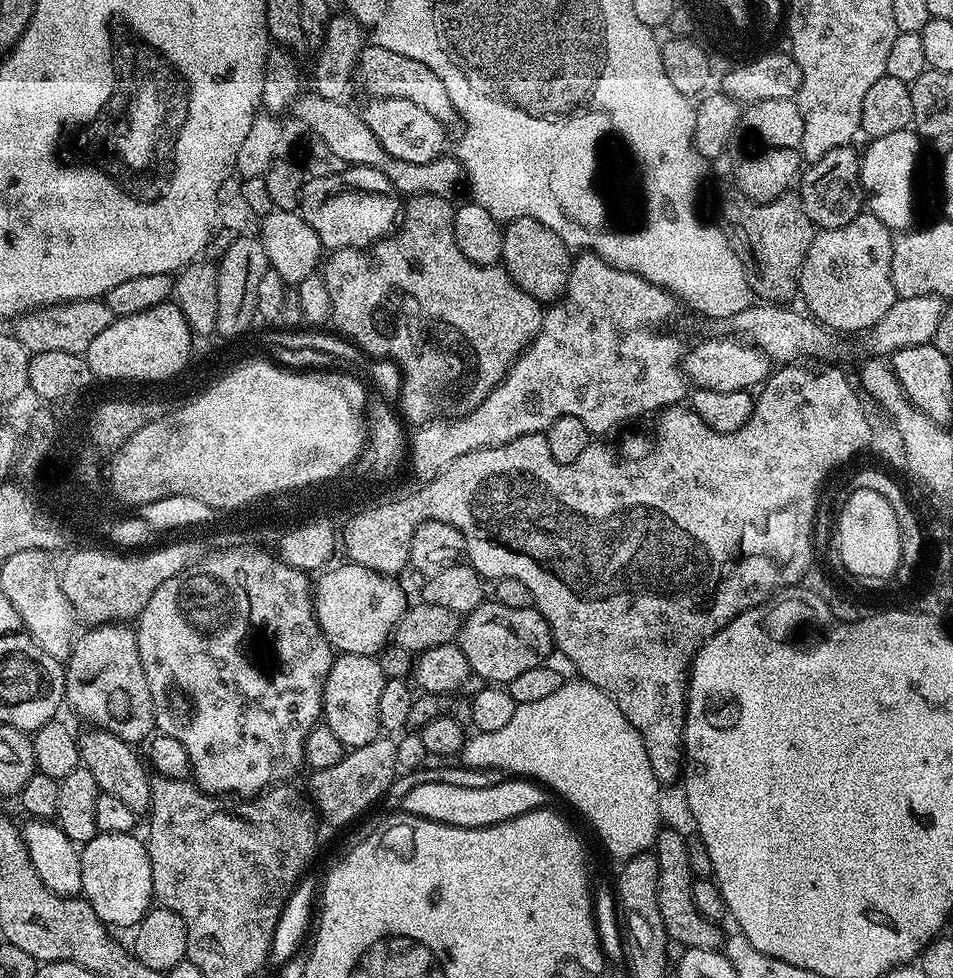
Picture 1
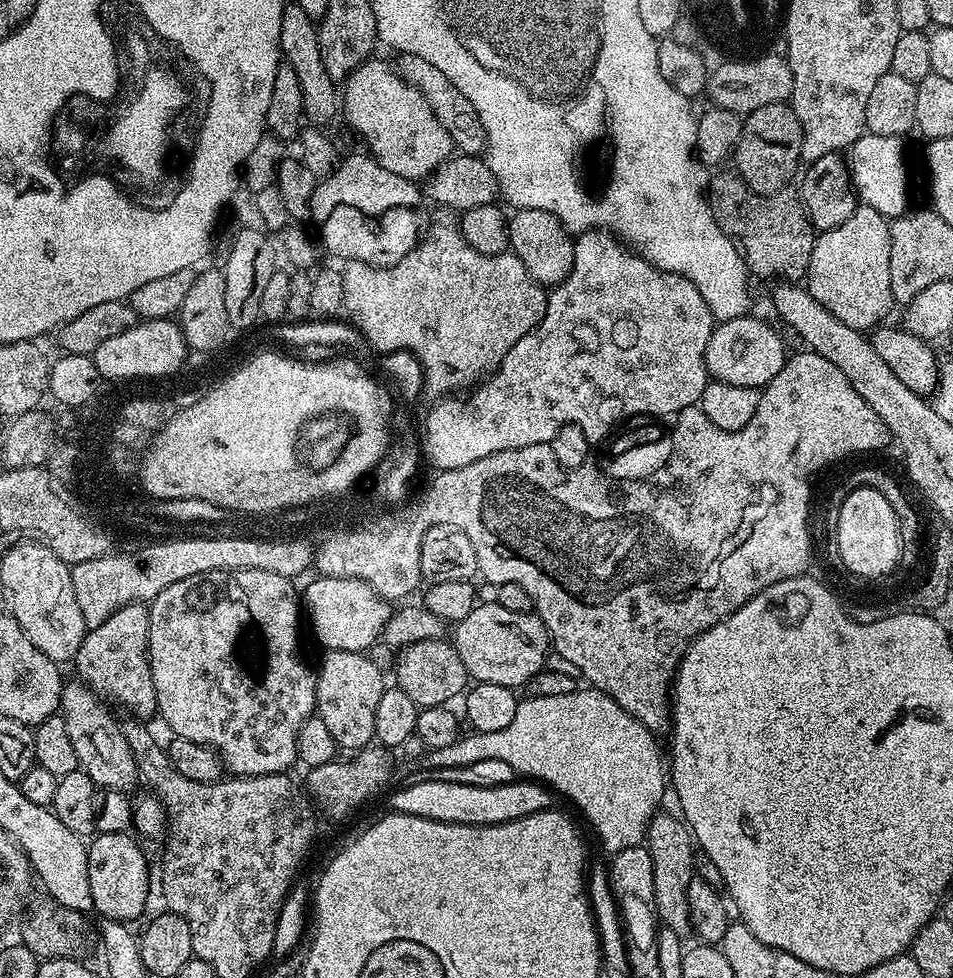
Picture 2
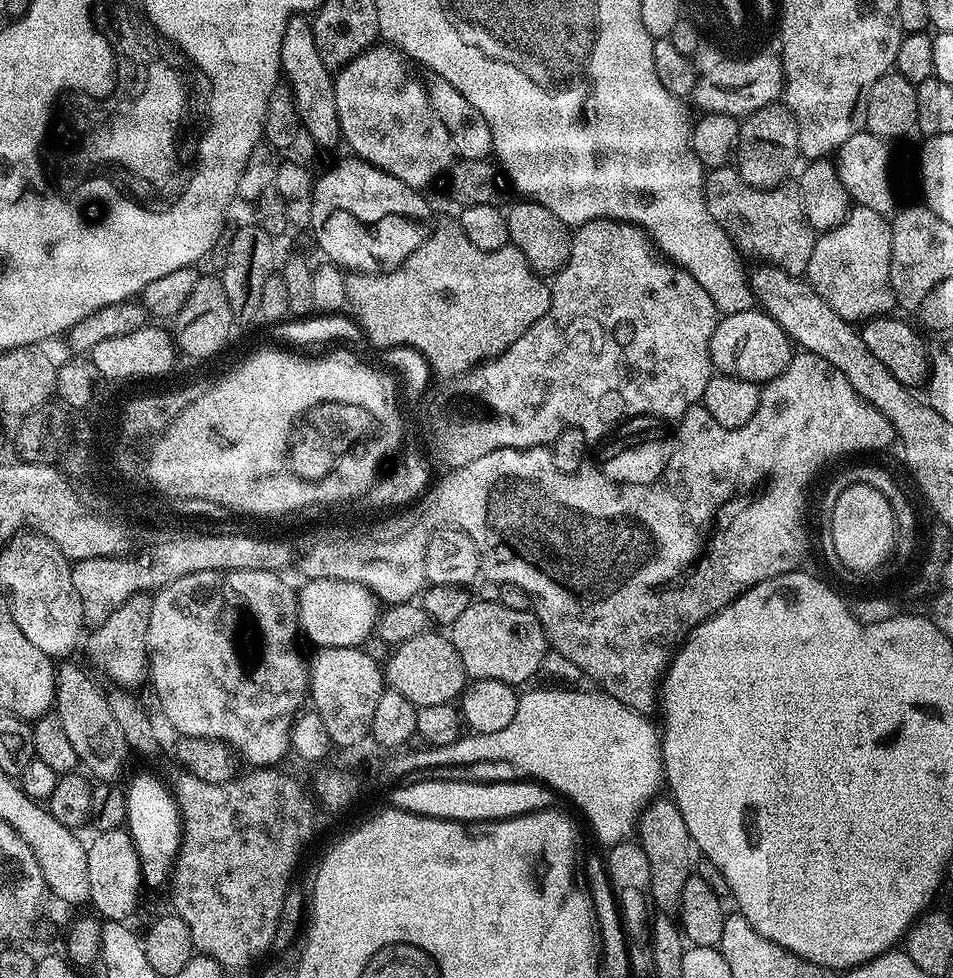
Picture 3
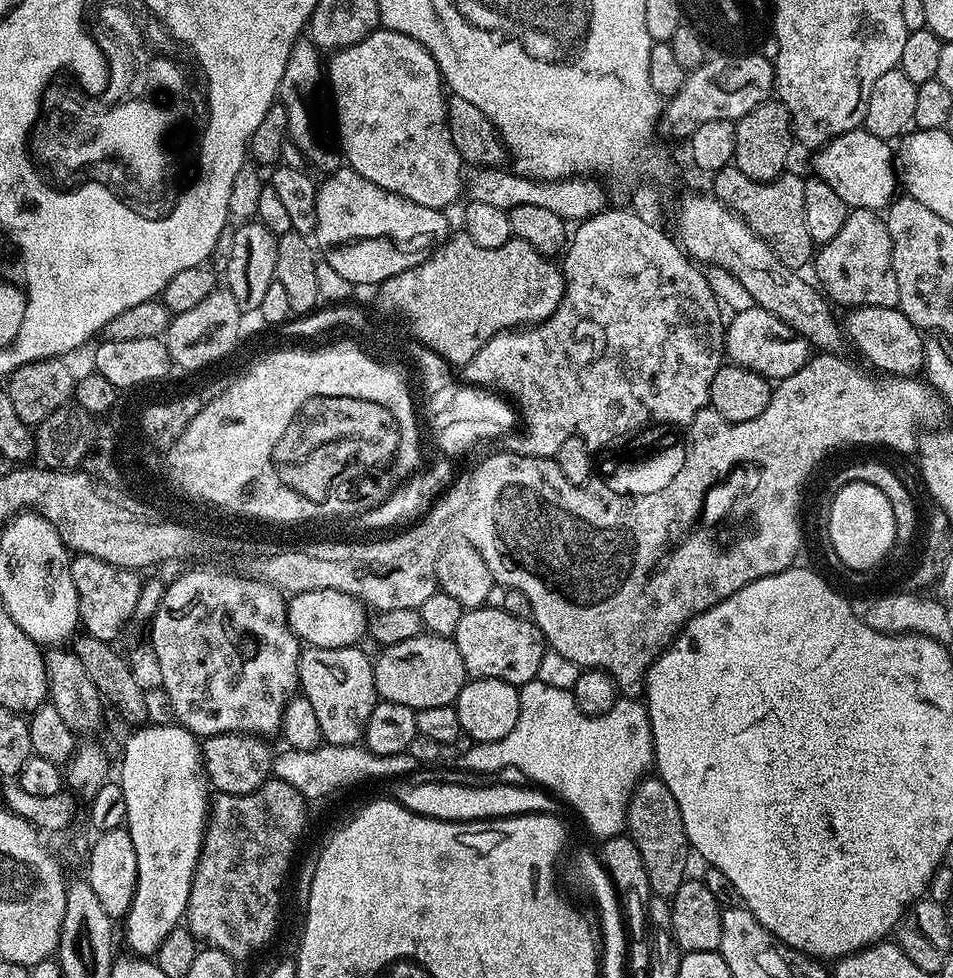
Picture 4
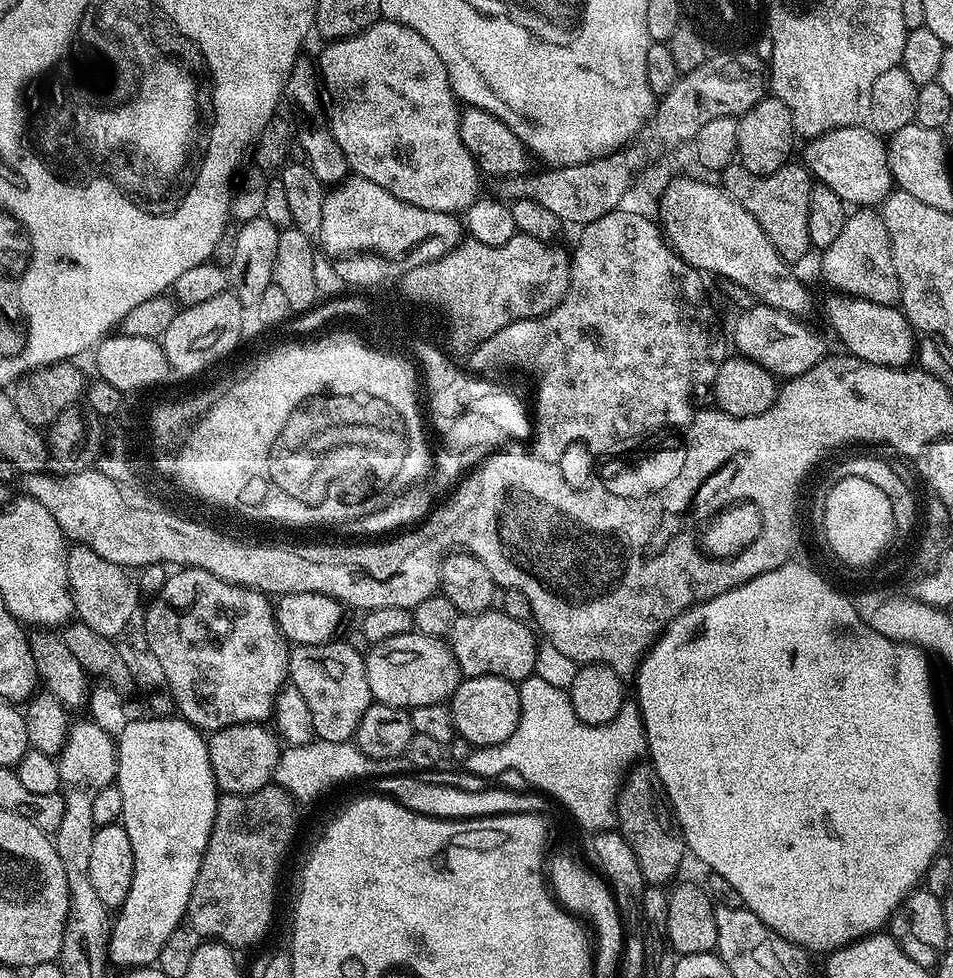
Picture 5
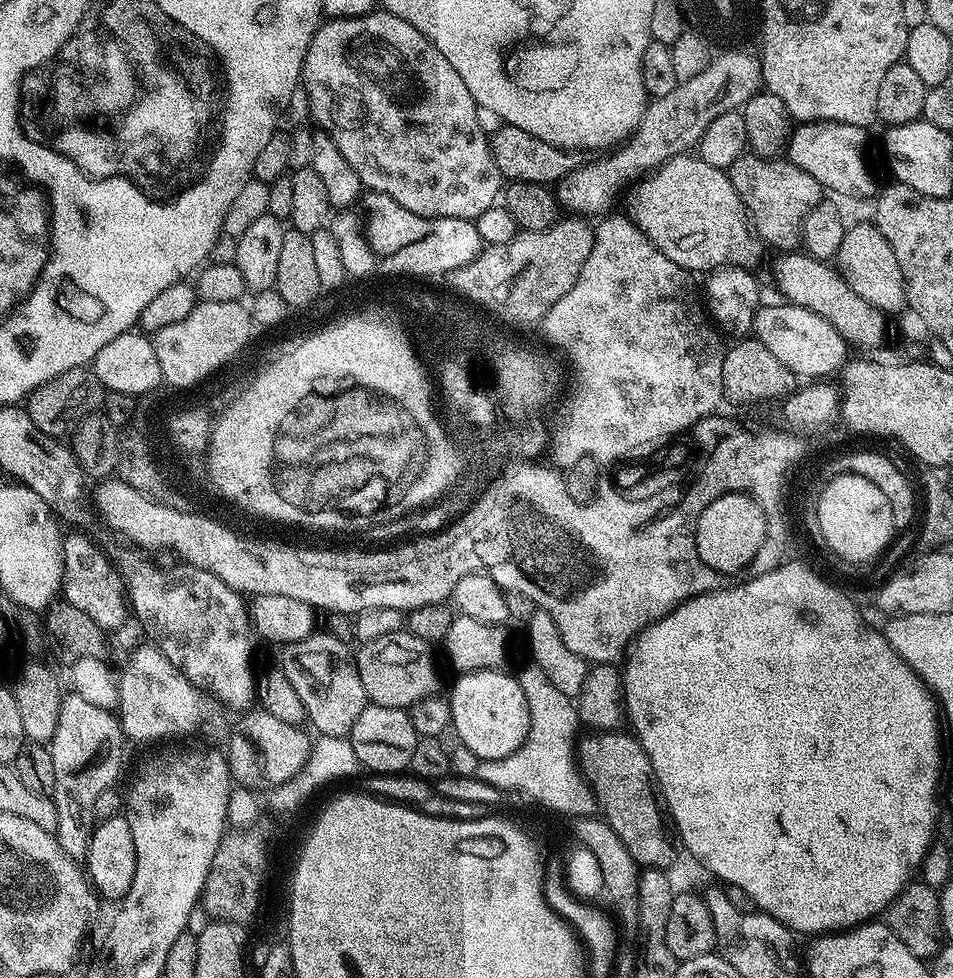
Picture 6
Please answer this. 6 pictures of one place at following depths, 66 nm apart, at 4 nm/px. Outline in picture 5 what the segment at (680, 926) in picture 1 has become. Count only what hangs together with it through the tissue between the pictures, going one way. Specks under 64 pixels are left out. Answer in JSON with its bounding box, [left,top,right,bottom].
[616,763,686,886]

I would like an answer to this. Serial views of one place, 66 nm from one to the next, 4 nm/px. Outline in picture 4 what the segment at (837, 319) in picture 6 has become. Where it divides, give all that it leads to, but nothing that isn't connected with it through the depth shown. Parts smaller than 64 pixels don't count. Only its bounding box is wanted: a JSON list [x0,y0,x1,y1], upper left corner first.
[846,306,925,377]

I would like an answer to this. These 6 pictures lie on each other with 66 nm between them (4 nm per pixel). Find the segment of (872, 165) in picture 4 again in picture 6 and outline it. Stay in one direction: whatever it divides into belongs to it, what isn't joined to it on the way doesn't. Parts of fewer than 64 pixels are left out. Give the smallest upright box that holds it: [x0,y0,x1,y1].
[786,122,878,198]

